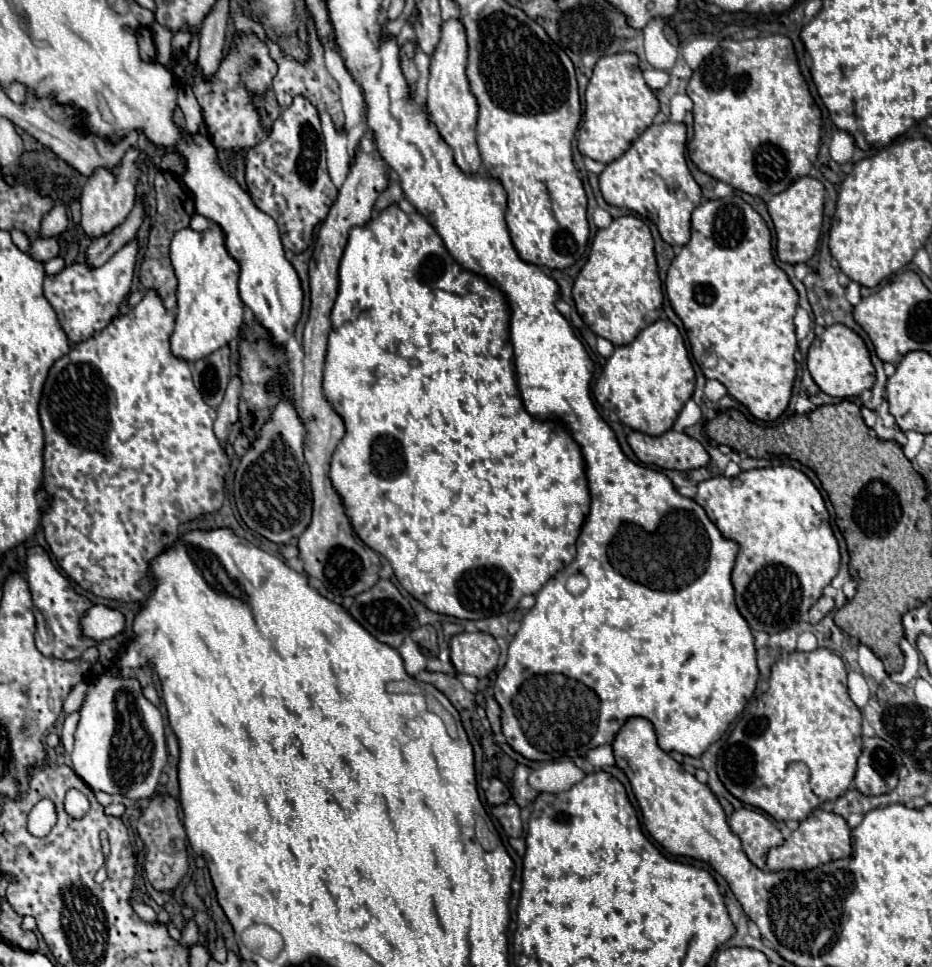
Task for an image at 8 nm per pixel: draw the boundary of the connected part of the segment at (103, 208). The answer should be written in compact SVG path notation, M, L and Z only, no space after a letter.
M131 147L127 149L127 153L123 155L121 163L113 169L107 167L97 167L85 181L83 189L81 189L81 227L85 229L85 233L89 237L97 237L105 231L111 231L113 227L121 225L129 211L133 209L133 199L135 199L135 185L139 181L141 169L137 163L139 157L139 149Z

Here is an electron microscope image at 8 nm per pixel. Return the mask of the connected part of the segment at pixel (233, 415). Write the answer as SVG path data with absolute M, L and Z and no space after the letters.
M239 375L231 377L229 387L225 391L225 399L223 403L217 407L217 419L215 419L215 435L225 443L227 435L233 427L233 421L239 419L239 411L237 411L237 403L239 403L239 395L241 395L241 379Z

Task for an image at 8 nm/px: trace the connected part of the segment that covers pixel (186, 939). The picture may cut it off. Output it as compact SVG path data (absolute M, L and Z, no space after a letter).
M189 921L187 923L187 927L183 929L183 943L187 945L187 947L191 947L193 943L197 943L199 941L199 933L197 933L197 925L193 923L193 921Z

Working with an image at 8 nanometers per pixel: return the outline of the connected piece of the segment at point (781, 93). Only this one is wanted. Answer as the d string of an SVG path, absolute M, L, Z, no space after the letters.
M767 35L743 41L723 39L699 69L693 71L687 95L693 99L695 117L695 135L687 149L691 161L703 173L757 197L781 193L793 181L809 175L821 147L823 117L801 75L797 53L789 37Z

